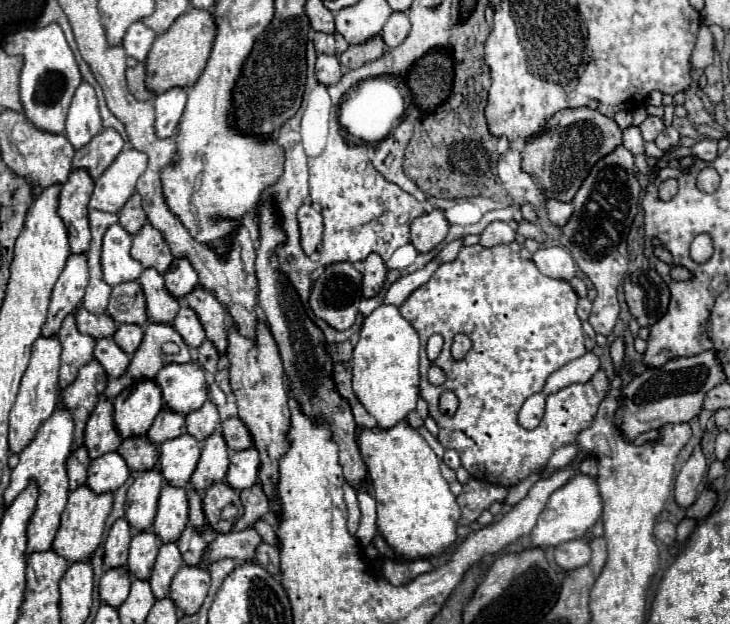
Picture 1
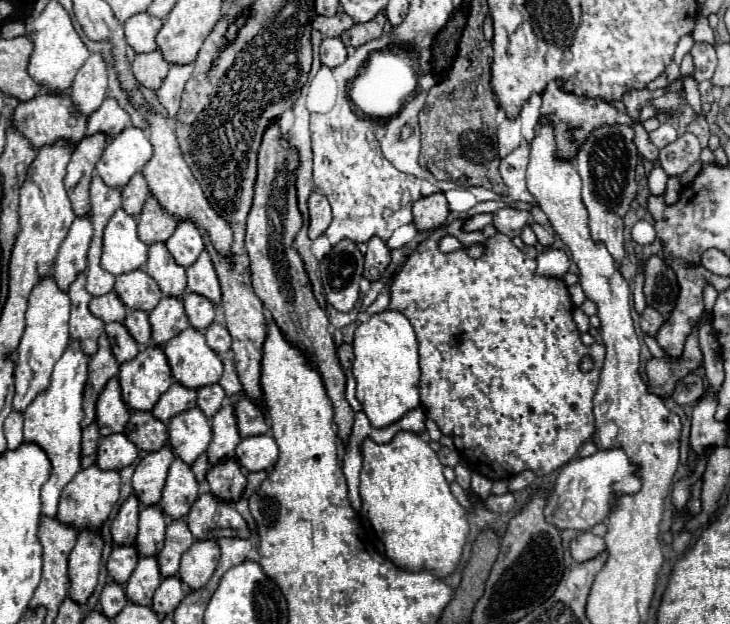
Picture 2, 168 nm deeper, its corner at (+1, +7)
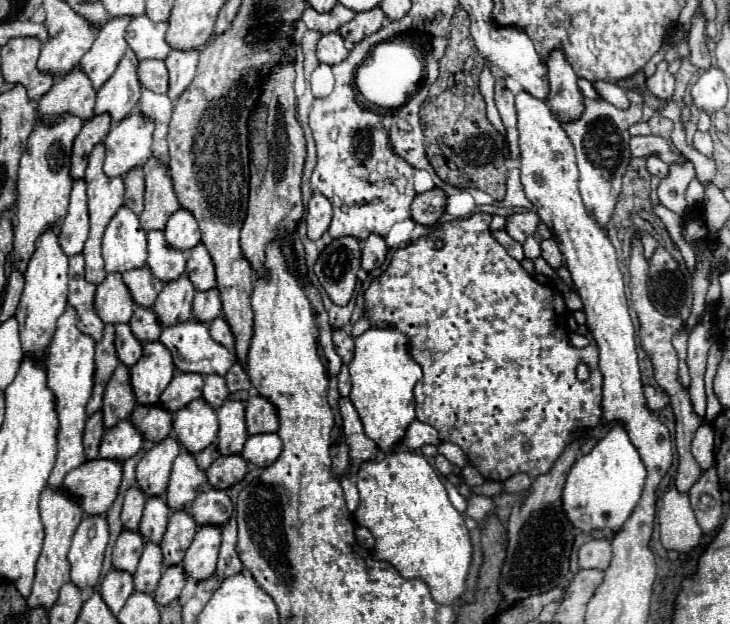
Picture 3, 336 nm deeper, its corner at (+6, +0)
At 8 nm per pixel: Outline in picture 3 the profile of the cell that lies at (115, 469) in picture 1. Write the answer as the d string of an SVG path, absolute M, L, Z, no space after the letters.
M129 419L119 421L119 425L105 431L99 457L101 459L119 459L125 461L133 457L143 445L143 435L133 427Z

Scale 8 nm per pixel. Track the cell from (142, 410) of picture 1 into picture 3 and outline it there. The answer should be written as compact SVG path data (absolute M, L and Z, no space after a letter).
M159 341L145 343L143 357L131 367L131 385L137 403L159 403L159 395L169 385L173 373L175 365L169 349Z

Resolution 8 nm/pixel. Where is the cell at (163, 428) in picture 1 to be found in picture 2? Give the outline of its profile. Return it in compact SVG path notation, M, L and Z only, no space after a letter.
M172 384L158 400L158 404L152 408L154 416L158 416L158 420L168 422L174 416L188 412L190 408L196 406L196 390L188 390L180 384Z

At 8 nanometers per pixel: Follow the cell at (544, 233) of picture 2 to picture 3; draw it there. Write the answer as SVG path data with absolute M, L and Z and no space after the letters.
M545 239L541 241L541 249L543 249L543 259L553 267L559 269L563 265L563 255L559 251L559 245L555 239Z

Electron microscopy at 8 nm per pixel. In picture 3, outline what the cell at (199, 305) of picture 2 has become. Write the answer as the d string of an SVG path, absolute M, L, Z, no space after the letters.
M217 289L209 291L197 291L193 299L193 315L195 319L201 319L205 323L213 321L215 317L221 315L221 297Z

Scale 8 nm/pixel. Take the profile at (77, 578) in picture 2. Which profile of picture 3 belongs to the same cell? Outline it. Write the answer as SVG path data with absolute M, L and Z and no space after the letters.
M85 515L79 523L69 549L71 581L85 589L93 587L101 575L105 547L109 543L109 525L105 515Z

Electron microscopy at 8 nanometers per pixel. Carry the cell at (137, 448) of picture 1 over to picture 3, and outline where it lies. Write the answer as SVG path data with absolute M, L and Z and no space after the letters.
M137 405L131 413L131 423L145 435L145 439L157 443L171 433L173 415L161 405Z

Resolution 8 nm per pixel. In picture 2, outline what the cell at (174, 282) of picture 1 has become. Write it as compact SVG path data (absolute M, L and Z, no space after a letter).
M184 220L184 222L178 222L178 228L168 238L166 248L174 256L176 264L182 264L184 268L188 268L204 252L204 242L198 228L190 220Z

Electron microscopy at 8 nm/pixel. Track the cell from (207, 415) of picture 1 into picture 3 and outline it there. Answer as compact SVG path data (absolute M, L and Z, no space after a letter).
M207 375L205 387L203 387L203 399L207 399L211 403L211 407L219 409L227 397L229 397L229 391L227 391L225 377L223 375Z

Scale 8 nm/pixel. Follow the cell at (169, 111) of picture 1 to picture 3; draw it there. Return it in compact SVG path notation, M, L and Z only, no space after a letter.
M173 49L169 53L165 63L169 69L169 93L167 95L171 99L181 95L189 87L189 83L193 81L195 69L197 69L197 61L199 61L199 49L193 49L193 51Z

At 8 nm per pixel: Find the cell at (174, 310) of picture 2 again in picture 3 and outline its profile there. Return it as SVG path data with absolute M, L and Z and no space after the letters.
M185 273L179 279L165 283L153 305L153 311L157 313L161 325L169 327L173 323L189 321L193 317L193 297L195 287Z

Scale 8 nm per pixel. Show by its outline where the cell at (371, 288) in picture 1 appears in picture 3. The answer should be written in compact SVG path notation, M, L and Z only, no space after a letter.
M369 235L363 241L363 269L365 271L373 271L375 267L379 267L385 261L387 255L387 243L381 235Z

